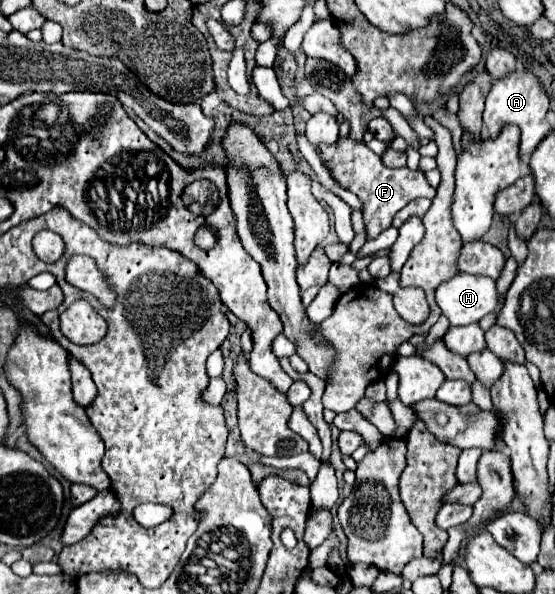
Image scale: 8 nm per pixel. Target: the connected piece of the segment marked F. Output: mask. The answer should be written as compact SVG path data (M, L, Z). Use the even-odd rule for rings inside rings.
M338 139L334 147L328 147L328 149L320 147L320 151L324 157L324 165L332 167L332 177L344 189L350 189L354 195L358 195L358 199L362 203L362 211L364 211L366 233L370 239L378 237L384 229L388 229L392 225L394 213L398 213L412 199L432 200L436 195L436 189L426 181L422 171L410 171L408 167L388 169L382 165L380 155L370 151L364 143L356 143L350 139Z

